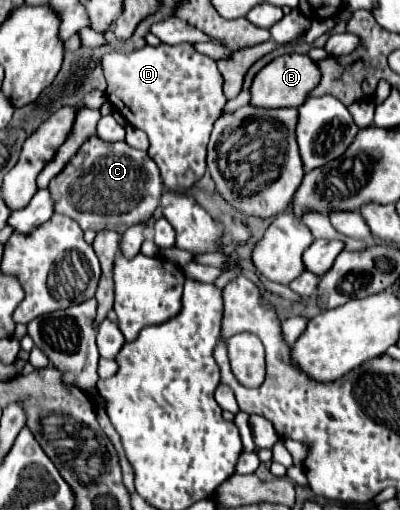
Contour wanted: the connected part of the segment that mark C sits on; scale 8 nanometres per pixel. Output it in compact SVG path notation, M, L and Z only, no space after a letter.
M93 136L81 144L81 150L77 150L77 154L69 160L69 166L65 166L65 170L61 170L61 174L57 174L53 182L49 182L49 192L53 198L55 214L73 218L75 222L79 222L81 230L117 230L117 234L123 234L127 228L147 224L151 220L157 204L161 202L163 180L157 164L153 162L153 158L149 158L147 152L135 150L125 142L105 142L99 136Z

